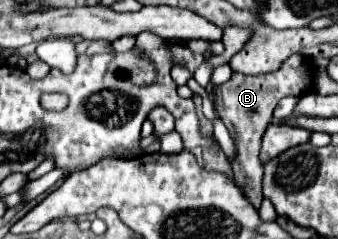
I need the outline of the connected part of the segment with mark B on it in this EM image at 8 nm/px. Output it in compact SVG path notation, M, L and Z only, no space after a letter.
M292 55L292 59L288 59L288 63L284 63L284 67L280 67L280 71L268 73L268 75L256 75L256 77L234 73L228 83L214 87L216 113L220 115L222 123L228 127L228 131L234 137L234 143L238 147L238 159L234 161L234 167L232 167L236 181L240 187L246 189L246 195L256 209L262 203L262 197L260 197L262 163L258 157L262 135L264 135L268 123L272 121L272 113L274 113L278 101L288 95L302 95L304 91L310 91L312 83L314 83L314 71L310 69L310 63L302 55Z

